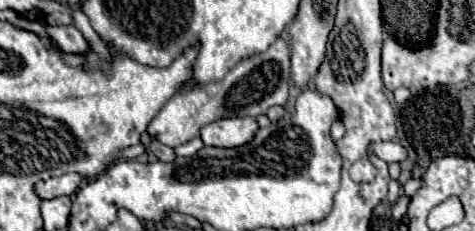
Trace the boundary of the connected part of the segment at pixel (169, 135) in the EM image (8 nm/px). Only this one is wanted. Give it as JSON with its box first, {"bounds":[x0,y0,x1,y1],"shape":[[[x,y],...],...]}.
{"bounds":[147,38,289,148],"shape":[[[277,38],[265,52],[259,52],[255,56],[249,56],[245,60],[241,60],[233,70],[229,70],[225,74],[225,78],[221,82],[215,84],[207,84],[207,86],[191,86],[183,92],[177,92],[169,98],[169,102],[159,110],[159,114],[151,120],[151,124],[147,126],[149,134],[155,134],[155,138],[159,138],[159,142],[175,148],[181,146],[185,142],[189,142],[191,138],[199,136],[199,130],[215,120],[221,118],[257,118],[259,114],[267,114],[267,110],[275,104],[285,104],[287,102],[287,94],[289,94],[289,44],[283,38]]]}

